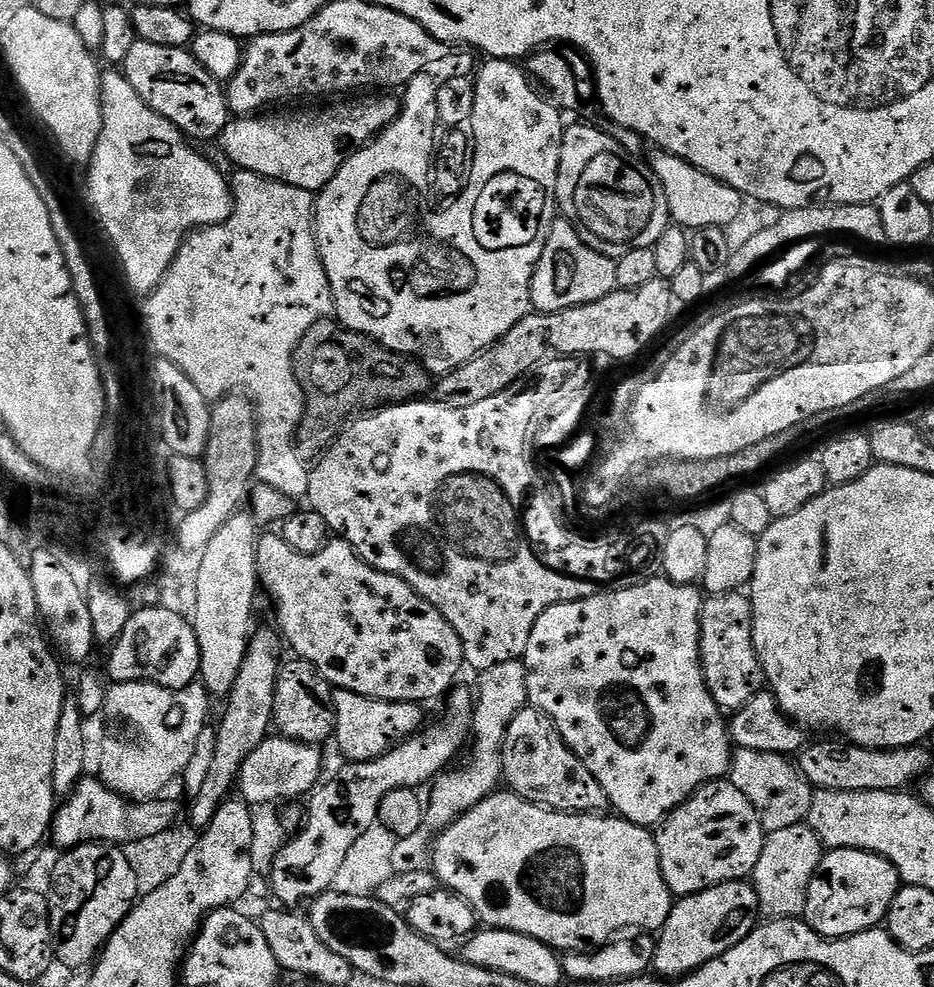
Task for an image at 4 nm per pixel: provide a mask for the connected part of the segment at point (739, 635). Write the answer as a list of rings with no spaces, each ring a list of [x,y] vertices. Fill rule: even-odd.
[[[743,591],[727,592],[721,596],[709,595],[700,605],[700,665],[706,678],[706,686],[714,702],[722,710],[734,713],[754,694],[765,691],[764,667],[756,653],[752,637],[752,602]]]

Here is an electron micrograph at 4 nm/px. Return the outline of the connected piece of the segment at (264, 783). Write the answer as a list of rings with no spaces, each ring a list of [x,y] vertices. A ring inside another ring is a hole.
[[[274,734],[263,740],[246,758],[238,774],[236,788],[239,797],[250,806],[270,806],[278,800],[307,797],[321,783],[323,751],[315,744],[303,744]]]

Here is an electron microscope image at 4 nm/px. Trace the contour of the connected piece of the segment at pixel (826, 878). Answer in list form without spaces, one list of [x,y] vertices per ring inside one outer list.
[[[857,848],[825,851],[818,870],[808,887],[803,919],[829,940],[843,940],[887,921],[890,902],[900,893],[902,881],[898,870],[886,858]]]

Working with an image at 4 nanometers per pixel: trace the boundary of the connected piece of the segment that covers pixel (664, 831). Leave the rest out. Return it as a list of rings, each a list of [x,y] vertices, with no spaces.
[[[728,778],[704,784],[655,829],[660,873],[673,897],[693,896],[731,880],[751,877],[766,839],[749,798]]]

